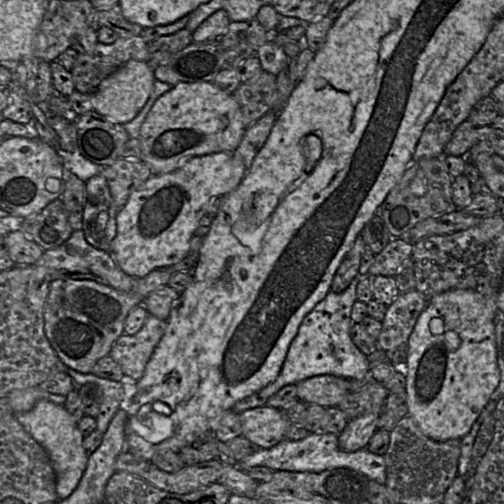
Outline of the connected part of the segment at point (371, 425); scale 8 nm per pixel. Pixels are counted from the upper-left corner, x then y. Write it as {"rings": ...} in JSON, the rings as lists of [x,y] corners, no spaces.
{"rings":[[[369,413],[350,419],[345,429],[338,435],[338,445],[345,452],[365,448],[378,430],[377,422],[381,413]]]}

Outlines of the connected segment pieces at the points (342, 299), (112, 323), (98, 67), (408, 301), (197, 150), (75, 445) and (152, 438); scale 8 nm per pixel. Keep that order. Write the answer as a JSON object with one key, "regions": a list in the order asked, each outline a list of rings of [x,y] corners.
{"regions":[[[[362,277],[353,278],[350,285],[341,293],[329,291],[326,297],[306,315],[289,346],[278,377],[258,392],[238,401],[231,409],[233,412],[240,414],[245,410],[264,406],[282,387],[297,384],[313,376],[327,374],[359,380],[369,377],[368,358],[354,345],[350,337],[350,329],[354,324],[351,320],[351,310],[357,301],[356,288],[360,278]]],[[[159,267],[143,278],[131,291],[121,292],[93,280],[55,279],[49,283],[44,303],[44,333],[59,359],[70,369],[91,373],[96,362],[107,355],[124,332],[125,319],[136,306],[142,305],[151,292],[168,285],[171,267]]],[[[119,36],[111,44],[97,42],[91,53],[78,53],[70,70],[75,90],[90,95],[103,79],[131,59],[150,61],[148,43],[141,36]]],[[[415,289],[400,293],[395,300],[387,307],[385,317],[382,321],[382,330],[376,339],[378,349],[383,350],[388,361],[392,365],[406,363],[408,354],[408,340],[422,311],[426,308],[428,299],[423,297]]],[[[180,82],[161,95],[145,117],[139,136],[141,160],[149,166],[152,175],[171,172],[175,166],[195,156],[233,153],[246,129],[233,94],[213,82]]],[[[48,399],[39,400],[26,412],[14,413],[16,420],[46,450],[56,474],[56,492],[59,500],[69,497],[78,486],[88,462],[83,447],[83,436],[64,406]]],[[[154,410],[147,416],[138,419],[135,416],[128,416],[127,423],[138,436],[152,445],[157,445],[170,438],[175,431],[175,424],[170,416],[158,414]]]]}

